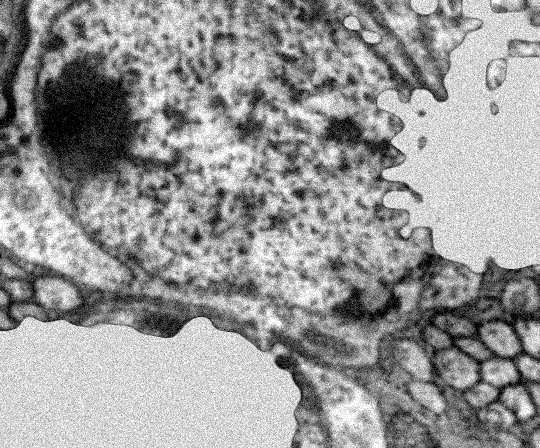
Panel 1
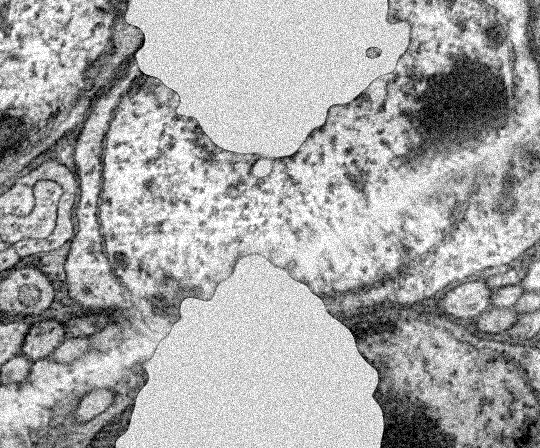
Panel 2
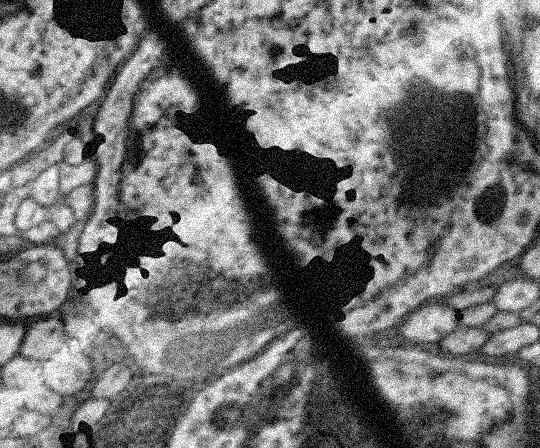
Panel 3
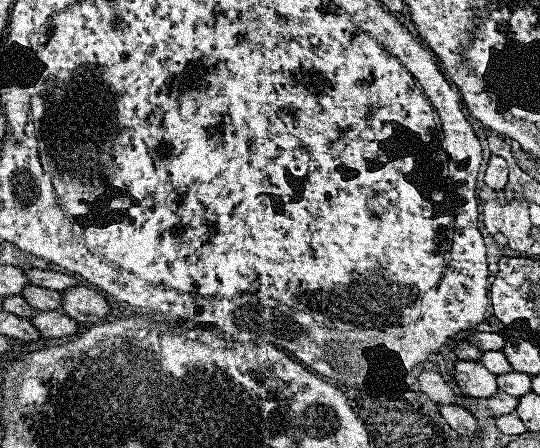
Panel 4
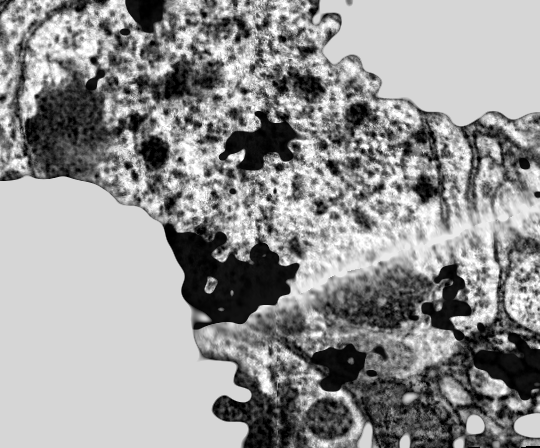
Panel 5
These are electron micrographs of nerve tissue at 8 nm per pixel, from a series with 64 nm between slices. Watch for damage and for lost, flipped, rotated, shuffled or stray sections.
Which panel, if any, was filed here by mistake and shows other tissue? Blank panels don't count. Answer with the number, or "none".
none

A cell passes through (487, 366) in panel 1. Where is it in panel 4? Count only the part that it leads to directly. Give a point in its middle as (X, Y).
(517, 384)

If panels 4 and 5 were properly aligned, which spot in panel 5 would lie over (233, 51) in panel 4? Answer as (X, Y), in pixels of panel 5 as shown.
(222, 54)

